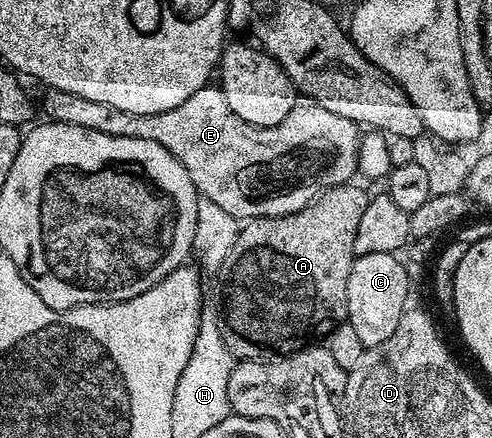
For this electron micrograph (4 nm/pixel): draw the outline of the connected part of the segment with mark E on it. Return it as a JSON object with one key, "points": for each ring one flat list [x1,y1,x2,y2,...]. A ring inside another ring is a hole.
{"points":[[207,85,201,87,184,105,176,109,164,109,164,113,124,113,124,109,112,109,104,101,88,101,88,97,76,97,76,93,64,93,53,89,45,92,46,100,40,107,47,111,49,118,56,123,80,125,96,133,108,133,112,137,136,137,144,141,156,141,164,145,172,157,184,165,192,185,201,198,220,205,224,213,232,213,239,221,284,217,304,209,321,191,327,191,341,183,349,183,358,171,358,150,362,144,363,132,358,124,348,121,348,117,336,117,328,113,313,101,295,102,292,113,280,121,278,127,257,127,240,121,236,113,228,106,228,97,224,97,221,86]]}

